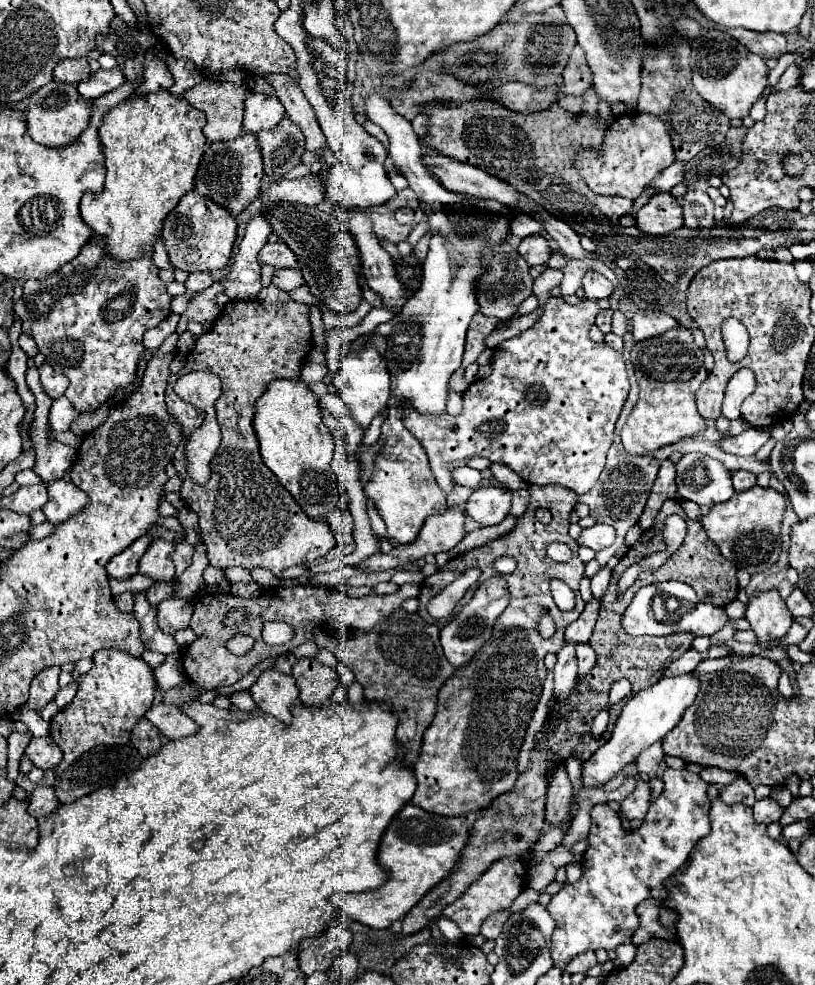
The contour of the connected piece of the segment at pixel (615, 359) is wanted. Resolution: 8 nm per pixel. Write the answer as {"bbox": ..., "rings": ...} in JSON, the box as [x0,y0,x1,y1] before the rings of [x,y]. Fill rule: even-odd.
{"bbox":[400,297,630,495],"rings":[[[552,297],[544,305],[544,313],[534,327],[494,349],[492,373],[486,379],[476,379],[464,391],[464,409],[460,415],[422,415],[414,411],[410,403],[400,401],[404,427],[426,449],[436,483],[444,493],[456,487],[452,471],[468,465],[474,455],[508,465],[530,485],[564,485],[578,495],[594,487],[606,465],[606,451],[612,443],[614,425],[630,391],[622,353],[606,343],[594,343],[588,337],[598,311],[594,299],[568,305],[562,297]]]}

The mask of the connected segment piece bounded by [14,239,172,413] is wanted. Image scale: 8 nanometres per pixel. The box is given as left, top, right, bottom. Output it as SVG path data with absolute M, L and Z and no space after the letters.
M98 239L88 241L80 255L68 261L60 271L44 281L30 279L22 285L24 295L14 305L16 315L22 319L22 331L34 337L38 351L44 353L46 363L50 363L58 373L70 379L66 397L78 413L94 413L102 407L118 389L128 387L136 377L136 365L144 351L142 335L146 329L158 327L170 315L170 301L166 285L158 279L158 269L150 257L132 259L126 263L114 261L102 249Z

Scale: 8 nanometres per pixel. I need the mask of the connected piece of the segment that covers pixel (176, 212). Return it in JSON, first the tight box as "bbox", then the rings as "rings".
{"bbox":[162,191,236,273],"rings":[[[190,191],[164,219],[162,241],[170,255],[170,263],[176,269],[182,269],[186,273],[224,269],[236,241],[236,221],[226,209],[214,205],[214,201],[198,195],[196,191]]]}

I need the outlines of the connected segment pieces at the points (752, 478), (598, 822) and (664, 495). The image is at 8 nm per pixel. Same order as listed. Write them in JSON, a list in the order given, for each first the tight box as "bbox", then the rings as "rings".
[{"bbox":[732,471,756,493],"rings":[[[738,471],[732,477],[732,481],[734,481],[734,491],[740,493],[740,491],[746,491],[746,489],[750,489],[750,487],[756,485],[756,475],[750,473],[750,471]]]},{"bbox":[548,769,710,967],"rings":[[[666,769],[664,771],[664,791],[660,797],[650,805],[642,827],[636,831],[626,831],[622,827],[622,821],[618,817],[618,811],[614,811],[610,805],[594,805],[592,807],[592,827],[588,833],[588,849],[582,855],[582,879],[564,885],[556,895],[552,895],[548,903],[548,913],[556,921],[556,929],[552,935],[552,959],[556,967],[564,967],[574,955],[582,951],[596,951],[596,949],[616,949],[622,943],[630,943],[634,931],[638,929],[638,913],[636,907],[648,897],[662,899],[670,895],[666,883],[674,873],[688,861],[688,855],[692,847],[702,839],[706,833],[710,833],[710,799],[706,795],[706,781],[690,771],[676,771],[676,769]]]},{"bbox":[638,459,676,531],"rings":[[[666,459],[660,465],[660,471],[658,471],[658,477],[654,481],[652,493],[650,493],[648,503],[644,507],[644,513],[642,513],[642,517],[638,521],[644,531],[654,523],[654,519],[656,519],[662,503],[666,499],[670,499],[670,497],[672,499],[676,497],[676,465],[670,459]]]}]

